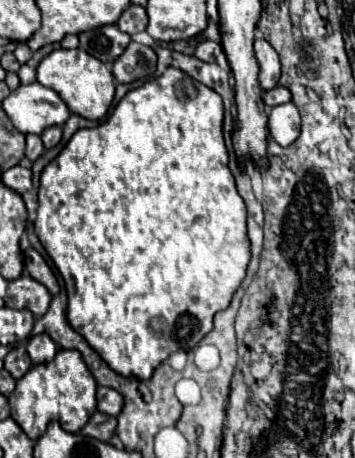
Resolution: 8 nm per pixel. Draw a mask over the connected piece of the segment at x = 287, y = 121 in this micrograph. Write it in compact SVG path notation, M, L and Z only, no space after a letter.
M293 102L279 104L269 114L269 132L279 146L289 146L297 140L301 132L299 110Z

